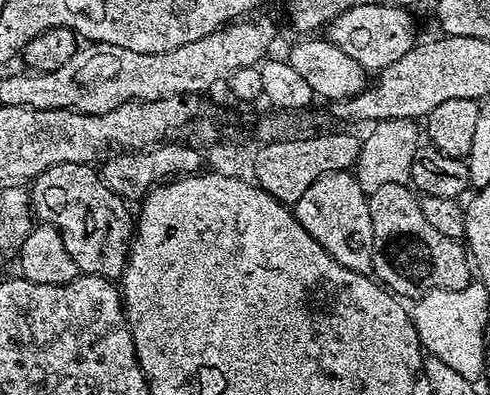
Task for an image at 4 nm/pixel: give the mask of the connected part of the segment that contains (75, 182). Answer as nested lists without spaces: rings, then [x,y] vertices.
[[[55,164],[50,166],[31,181],[30,208],[37,216],[37,221],[55,224],[58,234],[62,234],[62,242],[66,246],[66,254],[74,258],[77,269],[85,276],[101,276],[116,282],[123,277],[124,268],[128,265],[130,249],[134,239],[134,216],[128,213],[129,205],[116,192],[111,192],[104,185],[103,175],[91,164]]]

